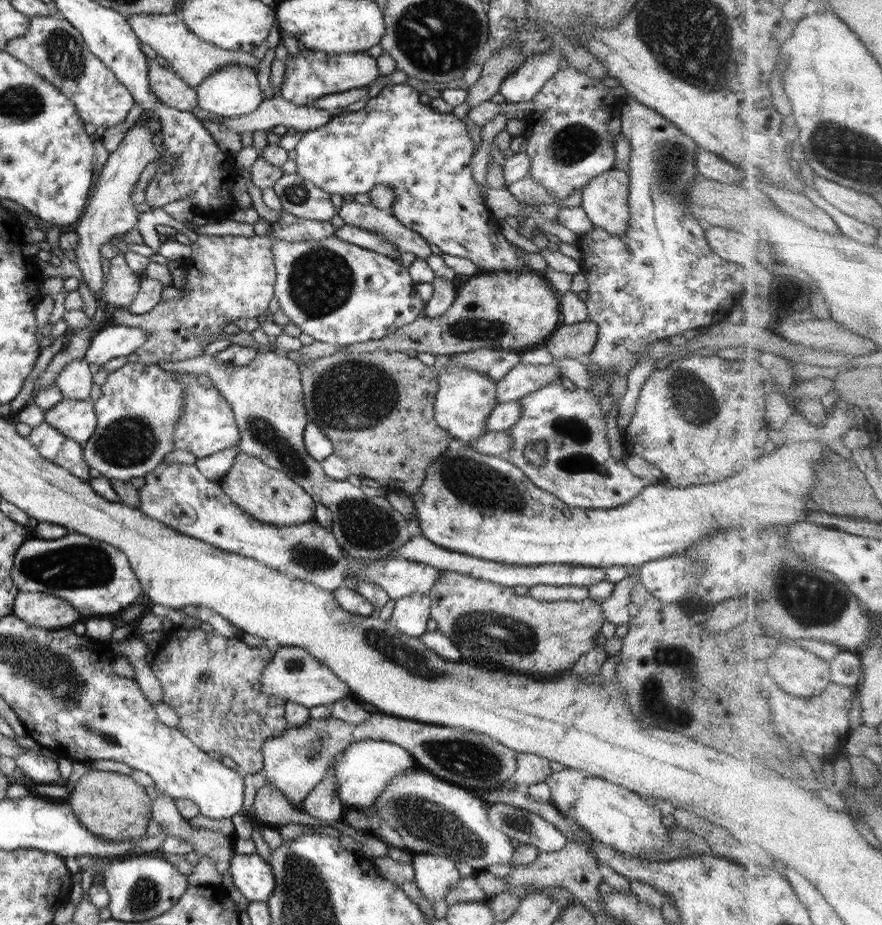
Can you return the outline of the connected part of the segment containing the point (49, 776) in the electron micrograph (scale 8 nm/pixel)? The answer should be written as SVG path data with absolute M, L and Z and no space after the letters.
M21 741L19 747L23 750L15 756L15 761L22 775L30 776L34 783L51 784L60 780L60 770L58 769L57 760L47 758L29 743Z

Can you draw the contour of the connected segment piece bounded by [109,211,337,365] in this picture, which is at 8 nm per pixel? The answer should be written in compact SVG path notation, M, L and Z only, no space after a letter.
M282 211L278 220L271 224L271 228L264 236L196 235L197 241L191 245L193 253L188 258L181 260L182 266L186 269L186 287L180 288L186 294L184 297L169 300L162 299L146 314L135 315L126 308L112 309L109 318L114 324L140 327L149 334L149 339L144 342L141 348L127 356L128 360L130 362L156 365L157 362L186 360L204 355L202 349L208 345L202 341L205 336L224 333L223 327L239 318L258 318L272 304L277 274L273 261L273 248L271 247L273 246L273 240L271 236L275 236L277 240L302 242L304 239L324 240L330 238L336 231L337 228L330 221L306 220Z

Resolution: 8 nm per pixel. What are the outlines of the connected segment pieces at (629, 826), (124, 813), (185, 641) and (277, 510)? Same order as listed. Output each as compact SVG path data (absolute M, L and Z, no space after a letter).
M565 767L559 772L552 771L545 783L551 788L550 802L560 814L574 819L575 824L588 831L593 840L611 846L615 851L628 856L640 857L648 861L657 860L660 847L669 843L667 827L662 822L662 813L654 806L647 804L642 797L623 786L608 782L606 779L589 775L586 771Z
M83 767L82 775L70 789L67 800L71 809L77 814L78 820L88 830L106 840L140 840L147 834L152 799L144 787L134 781L130 775Z
M182 626L172 628L154 653L151 669L162 686L162 701L180 717L177 729L187 736L192 747L206 754L218 752L220 756L230 757L243 776L262 772L262 745L289 727L284 718L285 700L260 689L262 671L272 662L274 655L275 652L266 645L248 646L241 638L226 638L214 631L208 633L200 628L185 629Z
M238 453L232 469L223 477L219 485L240 510L260 522L292 526L313 520L315 502L310 494L296 484L290 476L266 466L254 456Z

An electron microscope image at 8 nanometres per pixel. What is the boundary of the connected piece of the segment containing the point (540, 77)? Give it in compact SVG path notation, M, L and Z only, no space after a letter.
M559 49L549 50L540 57L530 58L502 81L499 93L507 102L528 102L564 65L565 61Z

